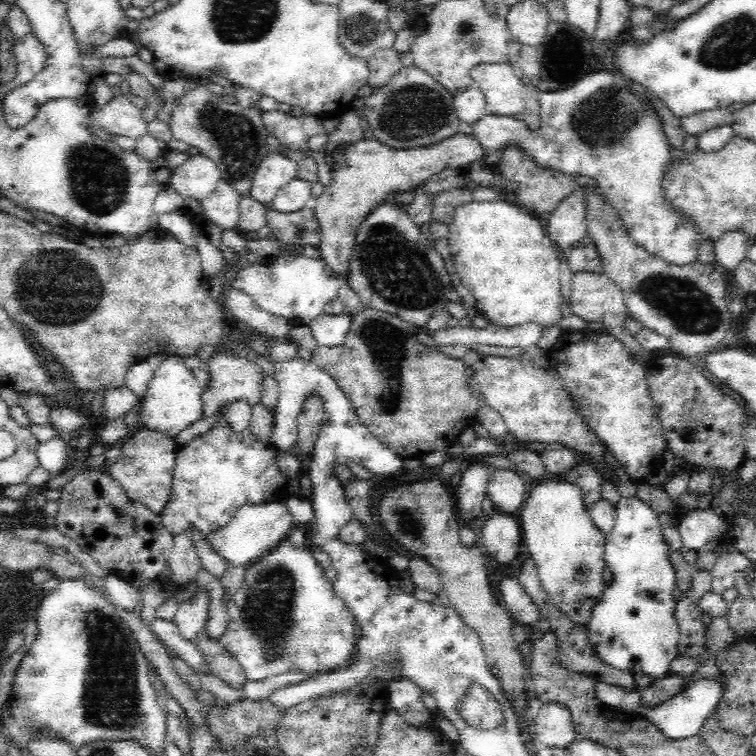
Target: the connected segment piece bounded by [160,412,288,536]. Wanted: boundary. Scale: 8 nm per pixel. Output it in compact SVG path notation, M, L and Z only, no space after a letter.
M220 412L214 414L210 430L176 452L172 498L160 514L162 524L172 536L180 532L190 536L190 528L196 528L202 536L210 536L228 526L242 506L268 506L280 500L278 492L286 488L288 478L278 470L278 456L280 450L272 442L256 440L250 428L236 434Z

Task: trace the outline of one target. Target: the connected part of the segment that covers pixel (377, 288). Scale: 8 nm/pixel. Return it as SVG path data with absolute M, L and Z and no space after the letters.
M380 204L358 228L356 248L342 284L350 286L370 310L398 316L416 330L424 330L432 314L448 310L454 292L450 278L442 254L428 246L426 236L408 212L392 204Z

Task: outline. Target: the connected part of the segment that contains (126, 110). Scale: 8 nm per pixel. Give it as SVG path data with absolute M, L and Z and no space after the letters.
M116 94L102 110L94 110L88 116L90 132L92 126L102 128L106 134L126 136L134 140L140 140L144 134L148 134L148 122L144 122L142 110L132 106L124 94Z

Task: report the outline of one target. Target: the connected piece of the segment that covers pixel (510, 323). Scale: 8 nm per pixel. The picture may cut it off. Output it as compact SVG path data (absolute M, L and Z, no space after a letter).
M496 200L496 202L468 202L460 208L456 208L456 216L454 220L450 222L448 226L448 246L450 246L450 252L452 252L452 262L454 262L454 270L458 272L458 276L462 278L462 286L476 298L476 310L480 316L484 316L492 326L500 326L500 328L516 328L516 326L522 326L522 328L528 328L528 326L540 326L540 328L554 328L562 322L564 318L564 296L560 292L560 252L556 250L556 244L548 238L546 234L546 222L542 218L536 218L534 214L526 212L526 210L520 210L518 206L512 206L512 204L506 204L504 200Z

